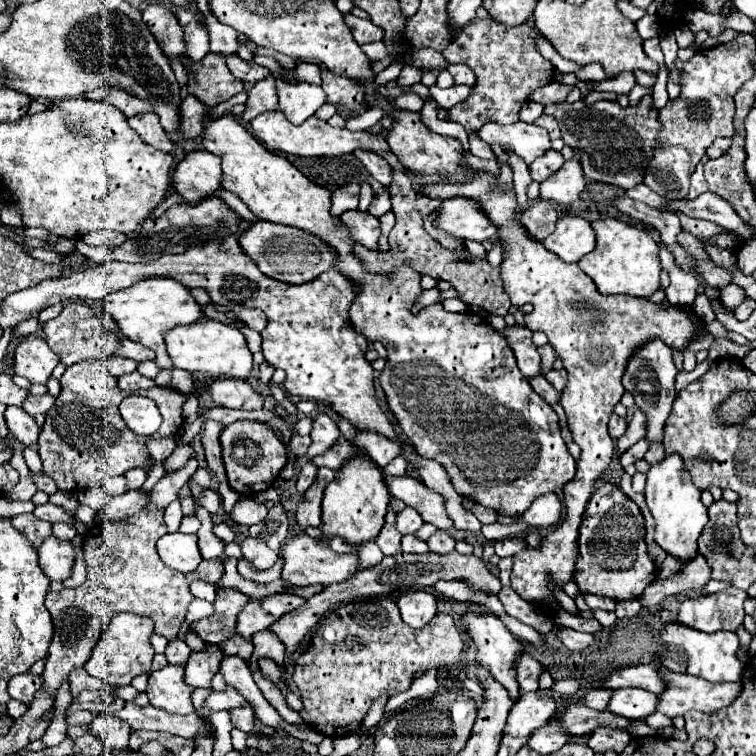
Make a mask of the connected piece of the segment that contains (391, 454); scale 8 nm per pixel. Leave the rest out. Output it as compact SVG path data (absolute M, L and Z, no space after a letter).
M338 416L338 426L340 432L346 436L346 440L350 440L352 444L356 444L358 448L366 450L370 454L370 458L384 468L388 462L392 462L396 456L402 454L402 442L394 440L394 438L386 438L382 434L376 432L366 432L366 430L356 430L350 422L346 422L342 416Z

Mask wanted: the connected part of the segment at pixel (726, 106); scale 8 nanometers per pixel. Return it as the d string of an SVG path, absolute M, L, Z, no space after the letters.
M740 34L728 44L696 52L688 62L676 60L682 90L678 98L668 100L668 104L658 110L658 122L662 124L662 130L658 134L658 144L654 146L654 158L650 160L650 166L646 168L642 180L662 198L686 198L690 176L696 170L696 164L704 156L706 148L720 136L734 136L732 96L754 74L750 58L754 58L754 36Z

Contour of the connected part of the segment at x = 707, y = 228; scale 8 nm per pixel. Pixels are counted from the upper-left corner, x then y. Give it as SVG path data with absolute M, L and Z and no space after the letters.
M676 212L676 215L680 220L683 230L705 240L716 238L722 232L728 232L728 230L707 220L690 218L681 212Z

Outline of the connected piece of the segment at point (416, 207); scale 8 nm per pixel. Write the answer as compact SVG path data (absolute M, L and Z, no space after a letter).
M394 170L394 178L398 178L398 192L390 190L392 212L396 214L396 226L388 234L390 250L370 252L370 250L364 250L364 246L358 246L358 244L354 246L354 256L360 258L366 272L390 276L398 270L398 266L412 266L420 274L428 274L436 280L450 282L450 286L458 292L458 298L464 304L478 306L492 316L504 316L504 310L510 310L512 304L500 280L500 266L490 266L486 256L484 258L472 256L466 248L456 248L456 250L444 248L434 238L430 238L428 232L424 230L424 218L428 216L428 212L432 212L434 208L442 204L442 198L428 198L422 194L414 194L414 190L410 190L410 180L398 170Z

